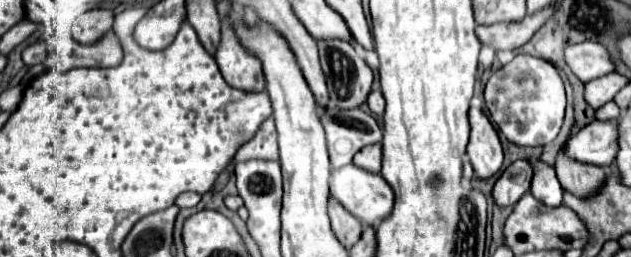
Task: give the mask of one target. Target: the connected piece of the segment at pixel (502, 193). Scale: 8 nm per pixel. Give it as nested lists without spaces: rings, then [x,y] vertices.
[[[516,160],[514,164],[510,164],[494,184],[494,190],[492,190],[494,202],[500,206],[516,204],[530,190],[532,176],[534,176],[534,170],[528,160]]]

